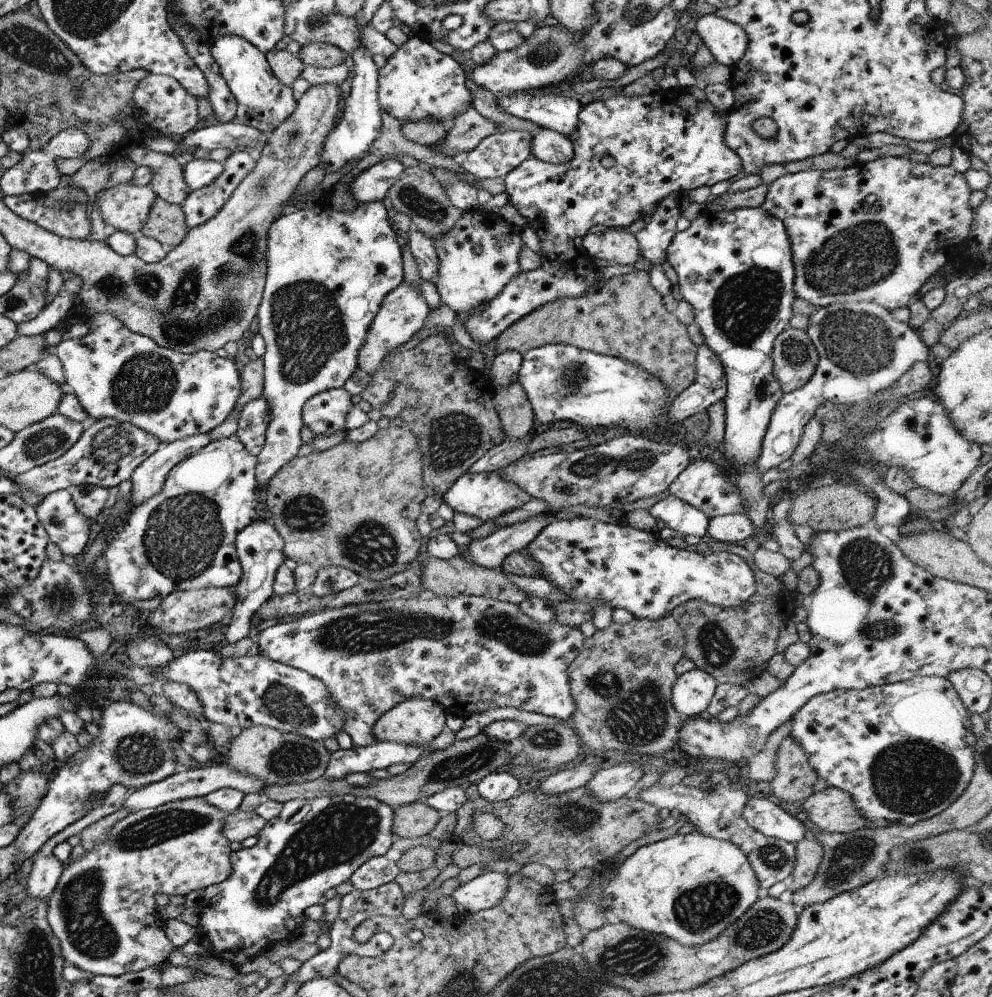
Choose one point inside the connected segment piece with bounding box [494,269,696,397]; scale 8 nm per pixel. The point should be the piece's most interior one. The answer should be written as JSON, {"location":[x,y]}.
{"location":[622,316]}

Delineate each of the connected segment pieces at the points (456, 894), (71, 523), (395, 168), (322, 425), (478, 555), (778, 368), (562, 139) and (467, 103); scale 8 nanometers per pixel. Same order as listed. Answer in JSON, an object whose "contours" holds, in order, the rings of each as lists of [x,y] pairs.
{"contours":[[[[486,872],[472,880],[459,884],[449,896],[459,913],[474,913],[499,904],[507,890],[507,875]]],[[[59,489],[43,495],[43,500],[35,505],[34,509],[37,515],[36,519],[47,534],[48,542],[53,542],[63,556],[75,557],[85,548],[85,544],[89,540],[87,536],[89,534],[89,521],[75,510],[68,489]]],[[[383,160],[361,170],[349,184],[347,190],[357,204],[379,202],[386,196],[394,180],[397,180],[403,166],[397,160]]],[[[343,387],[324,390],[314,394],[301,407],[302,425],[311,434],[329,435],[337,430],[346,431],[345,414],[353,406],[351,395]]],[[[537,516],[522,523],[499,527],[486,538],[469,542],[469,558],[481,568],[502,572],[503,560],[512,552],[525,550],[539,531],[553,520],[553,516]]],[[[791,327],[775,336],[770,355],[771,372],[782,394],[801,388],[811,378],[818,361],[806,331]]],[[[547,129],[533,132],[529,142],[530,154],[551,164],[563,164],[571,160],[573,148],[569,137]]],[[[419,37],[408,38],[397,50],[386,59],[382,68],[378,69],[377,102],[379,108],[398,121],[433,121],[439,124],[447,123],[459,114],[467,112],[471,107],[471,91],[464,85],[463,70],[450,55],[438,52],[428,41]]]]}

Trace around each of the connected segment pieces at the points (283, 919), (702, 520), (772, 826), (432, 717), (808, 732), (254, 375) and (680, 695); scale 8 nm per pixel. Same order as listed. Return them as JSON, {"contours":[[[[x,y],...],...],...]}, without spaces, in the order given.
{"contours":[[[[344,792],[333,797],[313,796],[284,802],[279,814],[255,834],[257,842],[252,847],[230,851],[231,876],[203,889],[203,896],[193,904],[198,910],[195,930],[208,941],[207,948],[194,955],[225,960],[231,966],[239,967],[267,946],[295,936],[306,919],[304,910],[313,905],[323,905],[326,890],[348,880],[366,860],[387,855],[392,843],[391,818],[392,810],[383,802]]],[[[668,495],[666,498],[657,500],[649,509],[649,514],[655,520],[661,520],[671,528],[673,532],[683,534],[693,534],[702,537],[706,533],[708,518],[693,506],[685,504],[682,500]]],[[[748,797],[741,816],[751,828],[771,839],[776,838],[795,845],[807,836],[800,821],[766,798]]],[[[409,698],[385,711],[373,724],[372,735],[376,742],[396,742],[407,746],[425,746],[445,730],[446,712],[431,700]]],[[[914,676],[906,681],[897,681],[894,683],[885,683],[874,687],[865,687],[863,689],[835,689],[827,693],[812,696],[789,720],[792,724],[789,732],[795,744],[803,750],[807,756],[809,766],[813,768],[815,774],[823,779],[828,787],[843,790],[849,798],[851,804],[859,810],[859,816],[867,820],[867,824],[872,829],[884,827],[888,824],[903,824],[911,826],[916,822],[927,820],[945,808],[951,806],[967,788],[971,780],[975,758],[973,758],[975,736],[971,732],[971,723],[969,723],[969,712],[963,706],[961,699],[951,686],[951,683],[945,677],[939,676]]],[[[261,357],[250,360],[243,368],[240,368],[238,377],[240,380],[240,393],[232,409],[237,414],[241,412],[247,402],[259,398],[261,392],[263,392],[263,361]]],[[[694,668],[675,678],[669,700],[683,718],[702,715],[714,695],[715,687],[716,682],[711,675]]]]}

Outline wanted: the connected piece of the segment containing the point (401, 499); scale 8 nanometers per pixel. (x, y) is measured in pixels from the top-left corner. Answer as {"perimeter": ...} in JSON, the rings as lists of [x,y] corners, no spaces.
{"perimeter":[[[389,425],[385,429],[377,429],[375,434],[364,442],[340,442],[322,452],[311,451],[307,456],[298,458],[296,455],[288,460],[271,477],[265,487],[263,495],[264,511],[272,522],[273,528],[279,533],[283,544],[283,554],[296,564],[309,564],[309,566],[325,568],[328,566],[343,567],[356,572],[361,579],[370,581],[385,580],[394,574],[403,572],[408,564],[417,556],[421,548],[421,535],[415,526],[415,519],[422,512],[422,500],[426,497],[422,484],[421,453],[416,438],[408,428],[399,428]]]}

